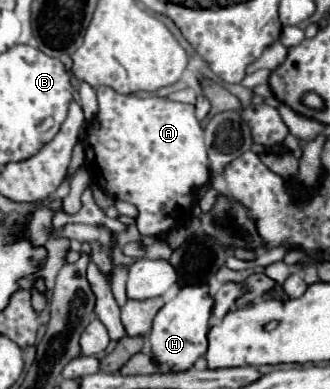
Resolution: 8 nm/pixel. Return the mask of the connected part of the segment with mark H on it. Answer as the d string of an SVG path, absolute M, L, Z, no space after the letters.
M207 283L187 285L183 287L175 299L167 301L153 319L151 329L151 345L153 359L163 363L163 367L171 371L189 369L205 351L207 351L207 333L209 333L209 317L213 313L213 297L209 295Z

